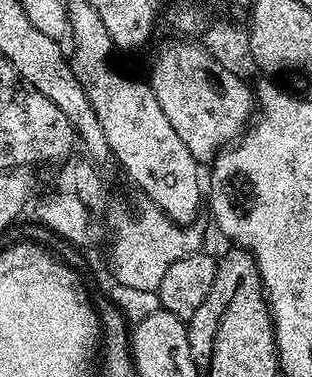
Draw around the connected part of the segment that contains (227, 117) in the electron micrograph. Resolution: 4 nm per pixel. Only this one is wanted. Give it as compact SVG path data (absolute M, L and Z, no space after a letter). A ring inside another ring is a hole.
M193 39L177 40L181 41L167 42L154 55L147 84L155 99L159 99L159 107L163 107L163 115L167 115L171 127L175 127L175 135L179 135L187 151L198 163L209 163L222 149L232 145L249 128L255 117L255 93L246 78L227 71L227 68L212 56L204 44L196 45Z

